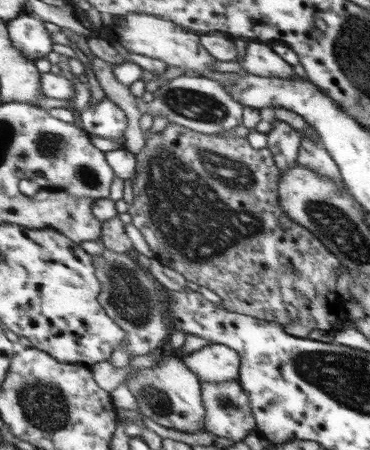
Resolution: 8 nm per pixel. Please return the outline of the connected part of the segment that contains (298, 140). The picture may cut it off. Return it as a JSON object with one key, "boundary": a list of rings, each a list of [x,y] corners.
{"boundary":[[[275,118],[268,132],[268,148],[275,154],[275,163],[284,171],[298,166],[299,151],[305,138],[287,121]]]}

